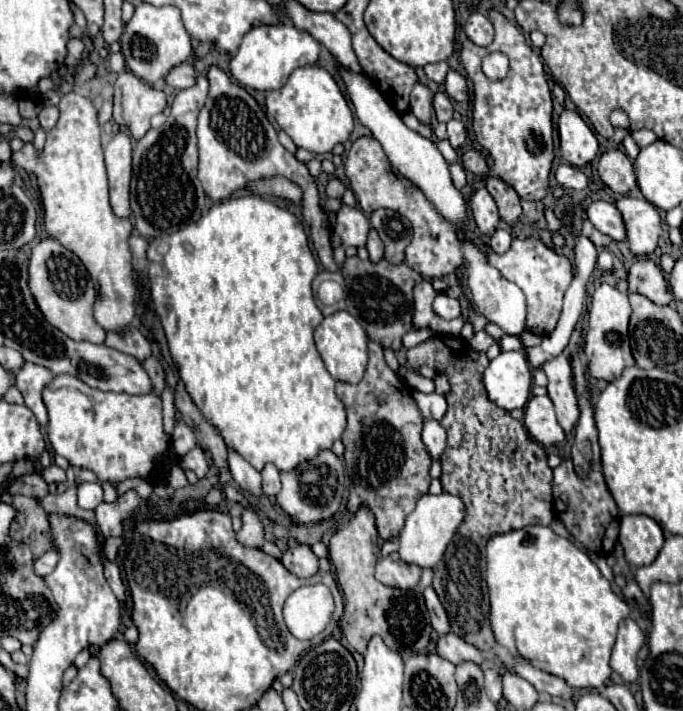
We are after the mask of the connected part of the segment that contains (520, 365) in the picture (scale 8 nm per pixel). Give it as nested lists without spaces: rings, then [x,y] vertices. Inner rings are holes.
[[[500,352],[498,358],[490,362],[490,366],[484,370],[482,378],[488,398],[504,410],[514,410],[514,408],[524,408],[528,398],[530,398],[530,386],[532,386],[532,372],[526,356],[522,352]]]

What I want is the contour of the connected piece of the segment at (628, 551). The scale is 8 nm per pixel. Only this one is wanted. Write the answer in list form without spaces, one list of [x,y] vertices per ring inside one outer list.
[[[622,516],[620,522],[620,544],[624,558],[632,568],[648,566],[658,556],[664,544],[664,534],[658,522],[650,516]]]

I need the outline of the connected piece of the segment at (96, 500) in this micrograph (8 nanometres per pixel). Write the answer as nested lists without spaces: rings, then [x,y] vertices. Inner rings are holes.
[[[82,482],[76,488],[78,488],[78,506],[80,508],[86,508],[86,510],[94,512],[94,508],[104,502],[104,498],[102,498],[102,486],[100,484]]]

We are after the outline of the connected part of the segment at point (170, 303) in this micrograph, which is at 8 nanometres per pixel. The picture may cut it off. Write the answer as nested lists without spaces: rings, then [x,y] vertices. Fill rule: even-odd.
[[[244,196],[244,198],[230,198],[226,202],[220,202],[212,206],[198,222],[174,232],[174,234],[162,234],[154,238],[148,246],[148,282],[150,282],[150,294],[154,302],[154,310],[158,314],[158,320],[164,328],[170,356],[174,366],[178,368],[180,380],[186,386],[186,392],[190,394],[192,402],[198,406],[198,410],[206,416],[206,420],[220,432],[226,446],[234,452],[238,452],[244,460],[248,460],[258,472],[272,462],[282,472],[292,472],[296,466],[300,466],[306,460],[316,458],[322,450],[330,450],[332,444],[342,436],[342,430],[346,428],[346,410],[342,400],[334,392],[336,380],[326,370],[316,346],[314,346],[314,326],[316,318],[322,320],[322,312],[318,310],[312,294],[312,280],[318,272],[318,264],[314,260],[314,254],[308,246],[308,236],[304,232],[302,222],[288,210],[260,198],[260,196]]]

